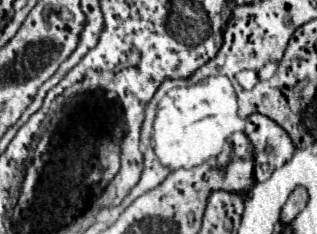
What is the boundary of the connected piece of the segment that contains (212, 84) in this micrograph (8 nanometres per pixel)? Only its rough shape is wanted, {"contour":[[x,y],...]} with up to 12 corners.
{"contour":[[226,76],[170,90],[152,148],[194,168],[244,130]]}

